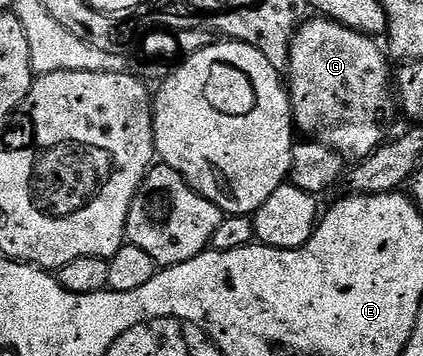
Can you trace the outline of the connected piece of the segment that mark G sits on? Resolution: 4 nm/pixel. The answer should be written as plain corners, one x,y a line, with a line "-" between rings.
326,18
304,20
291,43
285,80
289,85
291,115
296,129
306,139
331,148
347,162
364,160
376,152
389,136
387,115
391,112
391,104
393,108
393,68
391,72
392,61
384,45
379,43
376,37
367,36
364,32
354,32

